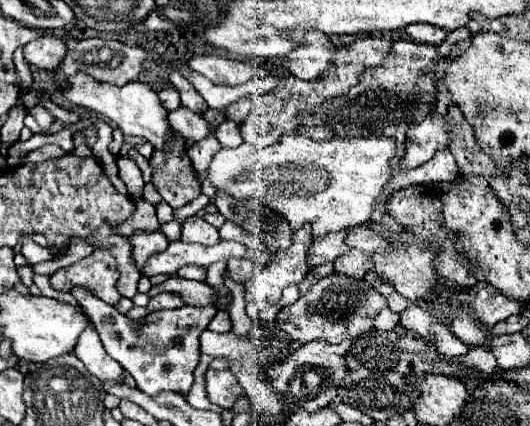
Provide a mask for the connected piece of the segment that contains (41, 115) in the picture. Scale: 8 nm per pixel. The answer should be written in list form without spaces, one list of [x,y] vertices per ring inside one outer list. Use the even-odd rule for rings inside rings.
[[[36,105],[36,107],[32,109],[32,115],[34,115],[36,121],[40,123],[42,131],[46,132],[52,123],[52,115],[50,115],[44,107],[40,107],[40,105]]]

